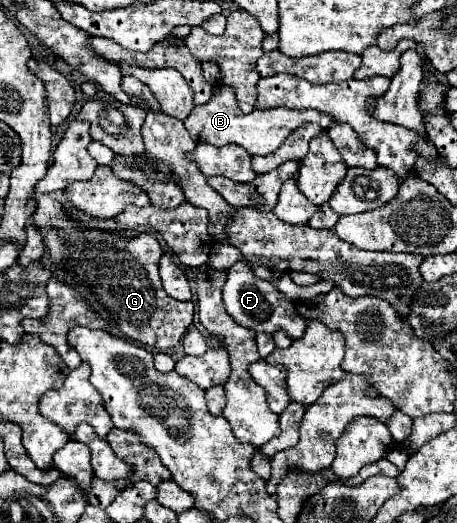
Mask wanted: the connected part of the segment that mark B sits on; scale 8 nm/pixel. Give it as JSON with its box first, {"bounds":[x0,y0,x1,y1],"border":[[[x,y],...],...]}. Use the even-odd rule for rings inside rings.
{"bounds":[183,85,333,155],"border":[[[219,85],[213,91],[211,99],[205,105],[197,105],[183,123],[195,143],[211,143],[217,147],[237,143],[253,155],[267,155],[267,153],[273,153],[285,141],[285,137],[301,125],[301,121],[317,123],[323,129],[329,129],[333,125],[331,117],[325,117],[323,113],[313,111],[313,109],[293,111],[293,109],[285,109],[285,107],[273,107],[273,109],[255,109],[253,113],[245,115],[245,113],[241,113],[241,109],[237,105],[233,87]]]}

